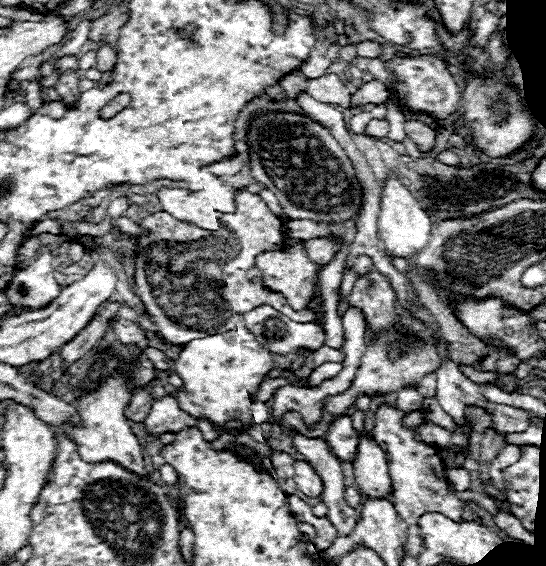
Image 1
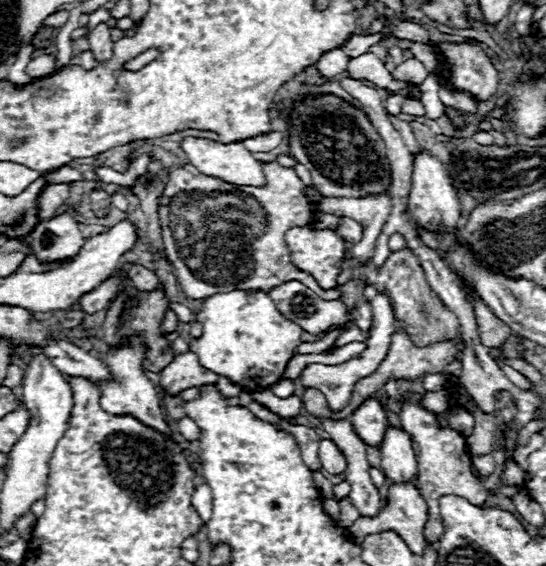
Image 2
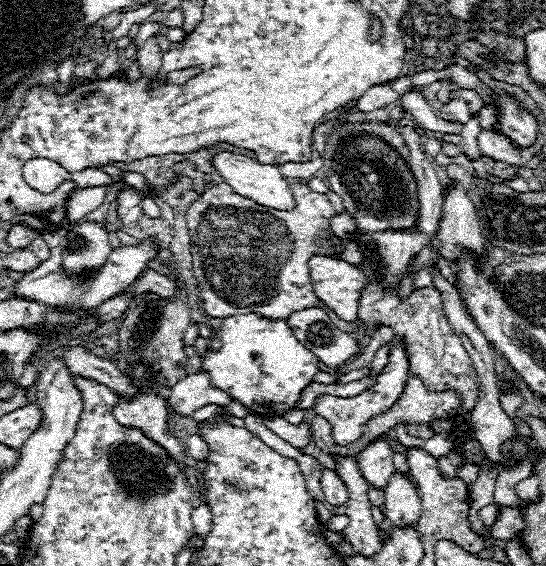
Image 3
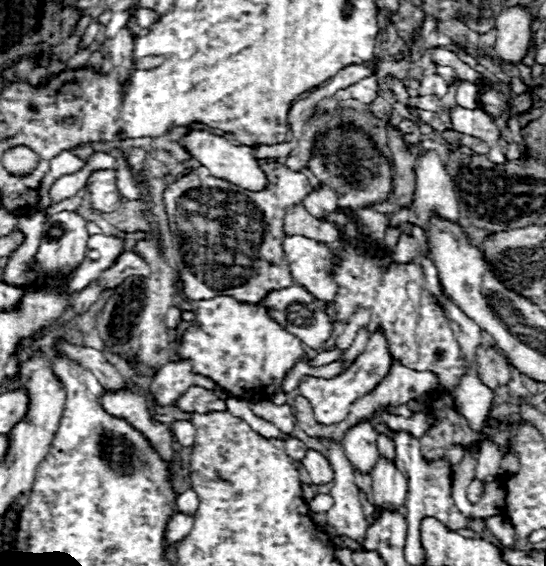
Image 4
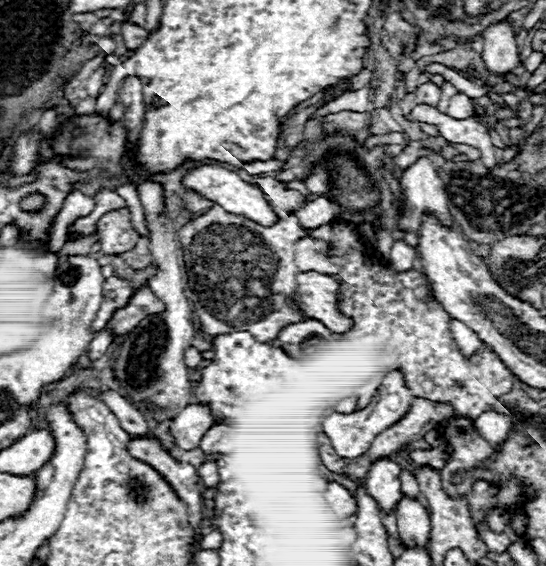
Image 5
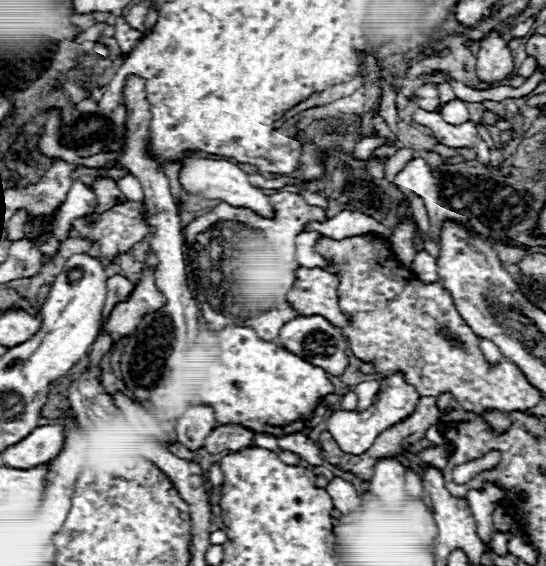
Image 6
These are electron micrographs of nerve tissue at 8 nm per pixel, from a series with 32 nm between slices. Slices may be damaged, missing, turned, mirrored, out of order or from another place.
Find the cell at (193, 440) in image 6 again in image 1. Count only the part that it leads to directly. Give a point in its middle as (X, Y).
(166, 417)

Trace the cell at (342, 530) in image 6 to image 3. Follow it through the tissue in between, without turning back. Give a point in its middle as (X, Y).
(338, 524)

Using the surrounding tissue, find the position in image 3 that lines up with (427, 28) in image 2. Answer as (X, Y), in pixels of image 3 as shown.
(475, 72)

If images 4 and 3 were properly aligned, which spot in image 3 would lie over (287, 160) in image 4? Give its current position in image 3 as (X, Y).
(310, 179)

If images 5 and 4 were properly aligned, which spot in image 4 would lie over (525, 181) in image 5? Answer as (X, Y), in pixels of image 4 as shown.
(531, 174)

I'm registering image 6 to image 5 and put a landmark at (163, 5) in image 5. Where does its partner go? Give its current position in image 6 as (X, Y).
(158, 9)

